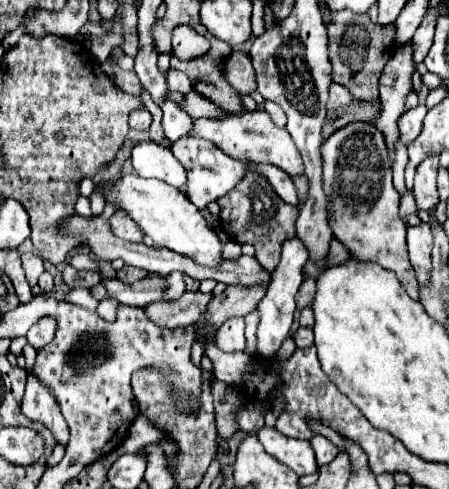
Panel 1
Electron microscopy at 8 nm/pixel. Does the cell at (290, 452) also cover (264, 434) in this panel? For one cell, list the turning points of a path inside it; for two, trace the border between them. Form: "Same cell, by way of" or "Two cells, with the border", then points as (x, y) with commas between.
Same cell, by way of (275, 445)

